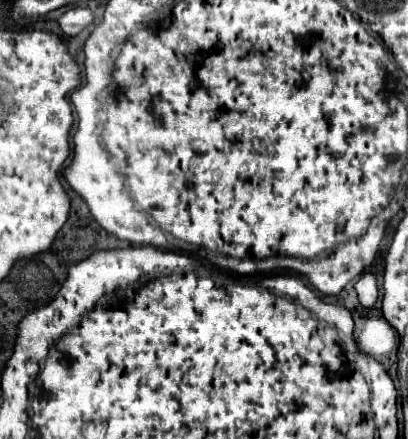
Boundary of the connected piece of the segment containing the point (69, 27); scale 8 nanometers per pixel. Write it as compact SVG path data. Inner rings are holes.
M70 8L68 12L64 12L58 20L60 30L64 36L76 36L78 32L82 32L90 22L94 20L94 14L88 8Z

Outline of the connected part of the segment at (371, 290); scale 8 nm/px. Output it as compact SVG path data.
M366 272L366 274L354 284L354 288L356 288L356 292L358 292L360 304L366 306L366 308L372 308L374 302L376 302L376 298L378 298L378 288L376 288L376 278L374 278L374 274Z

